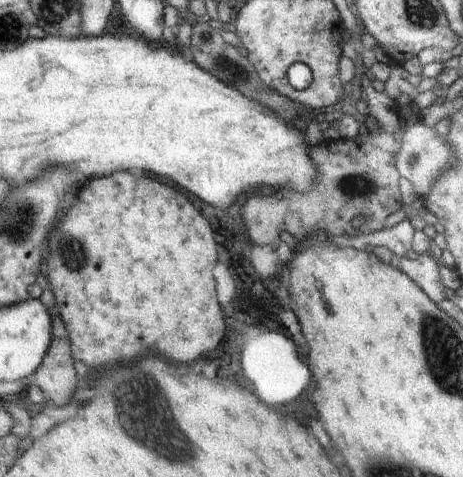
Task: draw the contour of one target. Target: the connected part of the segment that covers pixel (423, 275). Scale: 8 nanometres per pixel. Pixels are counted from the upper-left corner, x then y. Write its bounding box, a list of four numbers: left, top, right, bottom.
[399,253,446,303]

